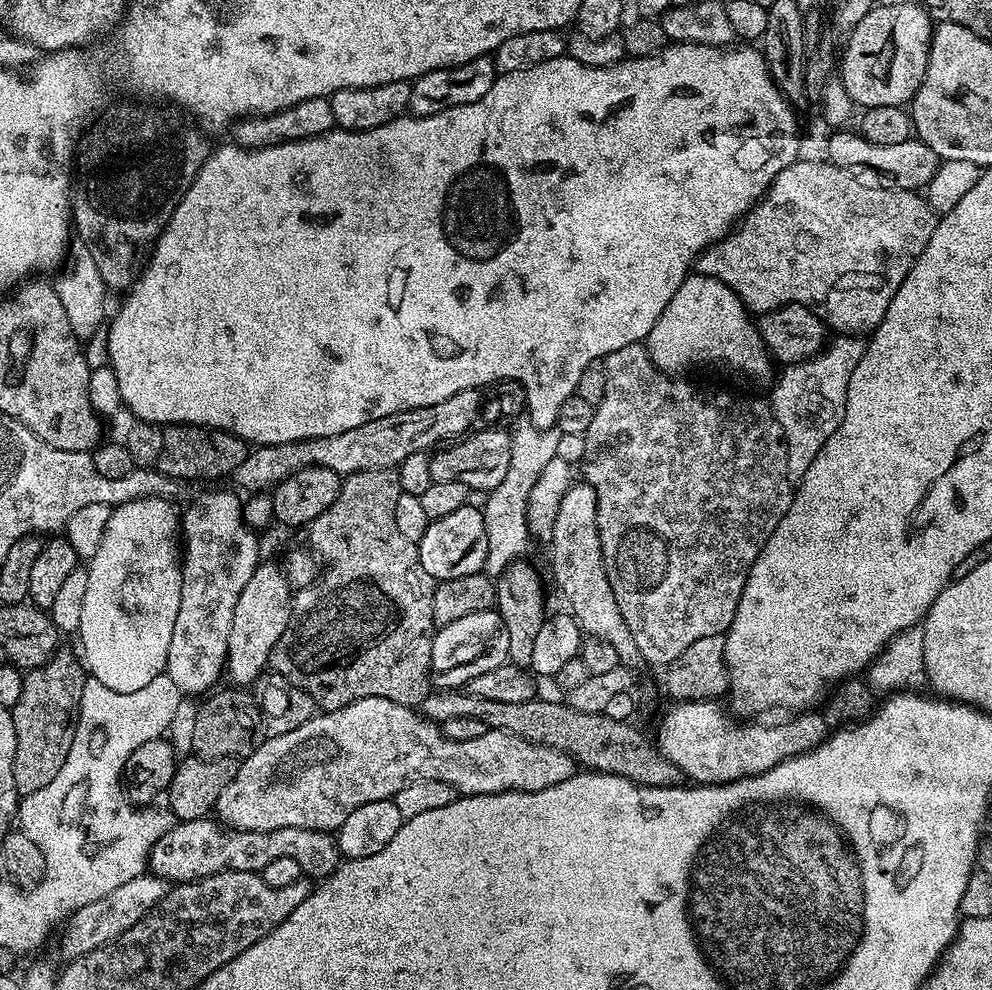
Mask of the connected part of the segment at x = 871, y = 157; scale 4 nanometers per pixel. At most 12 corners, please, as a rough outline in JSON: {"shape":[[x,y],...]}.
{"shape":[[856,130],[828,140],[829,164],[927,189],[942,163],[918,138],[878,146]]}

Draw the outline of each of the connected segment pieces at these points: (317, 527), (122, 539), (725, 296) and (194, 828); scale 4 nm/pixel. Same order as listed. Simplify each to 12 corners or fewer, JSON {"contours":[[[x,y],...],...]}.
{"contours":[[[393,469],[343,477],[268,662],[313,705],[419,706],[434,590]],[[171,499],[112,508],[78,639],[93,680],[165,675],[182,602]],[[690,274],[646,347],[669,374],[773,375],[748,307]],[[173,823],[147,871],[173,885],[263,873],[294,858],[308,878],[342,862],[335,835]]]}

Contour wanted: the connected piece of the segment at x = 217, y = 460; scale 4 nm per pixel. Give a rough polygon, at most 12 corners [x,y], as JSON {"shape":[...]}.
{"shape":[[197,424],[164,428],[158,471],[172,480],[231,477],[245,441]]}

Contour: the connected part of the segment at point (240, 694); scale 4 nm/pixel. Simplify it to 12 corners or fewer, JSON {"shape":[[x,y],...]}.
{"shape":[[221,687],[192,724],[205,760],[249,756],[265,735],[253,693]]}

